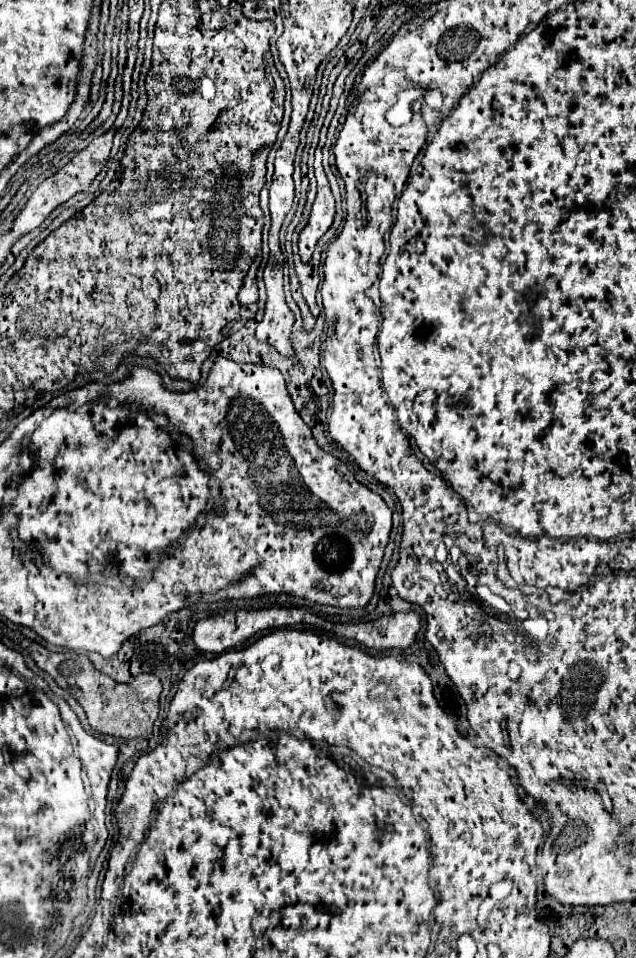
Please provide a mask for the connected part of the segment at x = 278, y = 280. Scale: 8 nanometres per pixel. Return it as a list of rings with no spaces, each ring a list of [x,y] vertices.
[[[269,265],[265,269],[265,285],[265,315],[257,325],[255,335],[259,341],[273,345],[283,357],[295,357],[295,349],[291,345],[291,327],[295,323],[295,315],[285,303],[283,273],[279,273],[279,265]]]

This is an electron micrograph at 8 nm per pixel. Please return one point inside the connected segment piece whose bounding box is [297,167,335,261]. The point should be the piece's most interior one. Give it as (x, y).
(321, 217)

